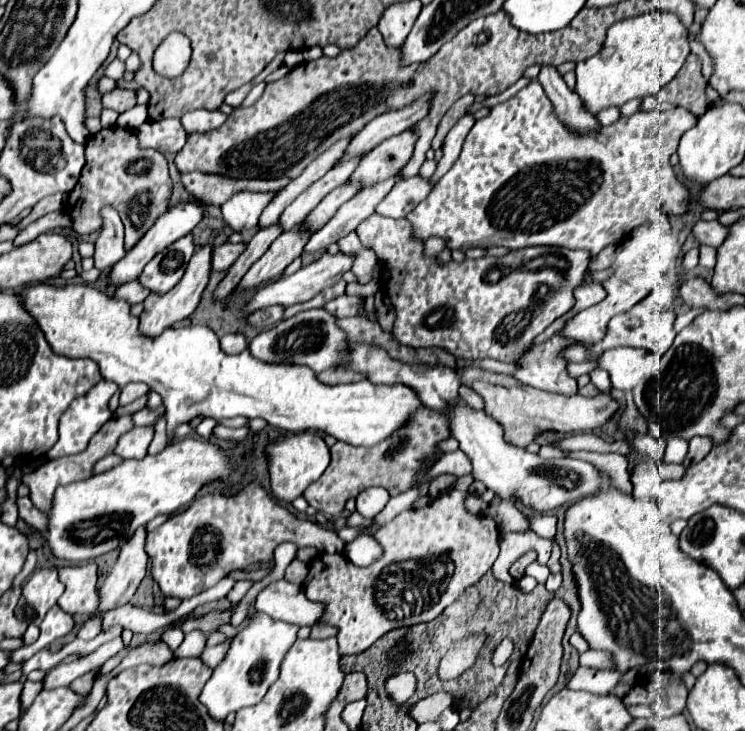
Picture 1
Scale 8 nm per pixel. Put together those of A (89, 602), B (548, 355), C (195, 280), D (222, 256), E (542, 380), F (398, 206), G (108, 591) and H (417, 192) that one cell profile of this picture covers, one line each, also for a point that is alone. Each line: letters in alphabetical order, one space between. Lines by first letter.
A
B E
C
D
F H
G

